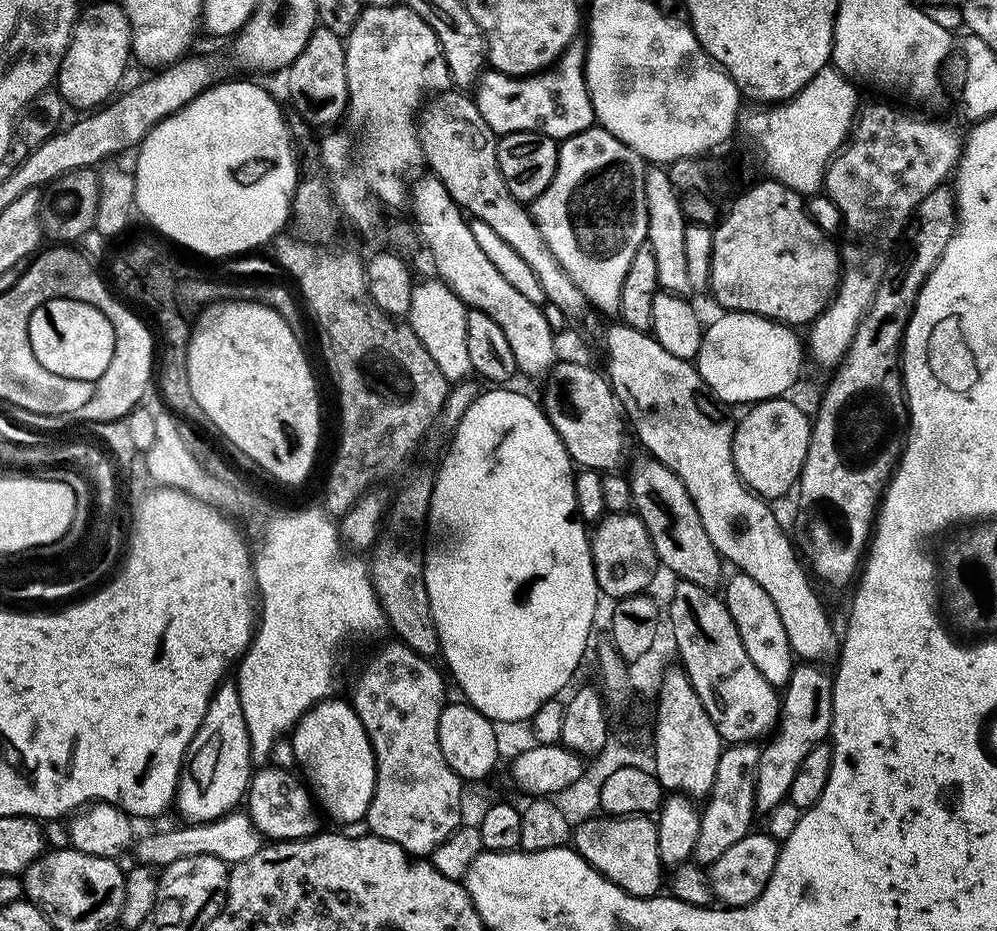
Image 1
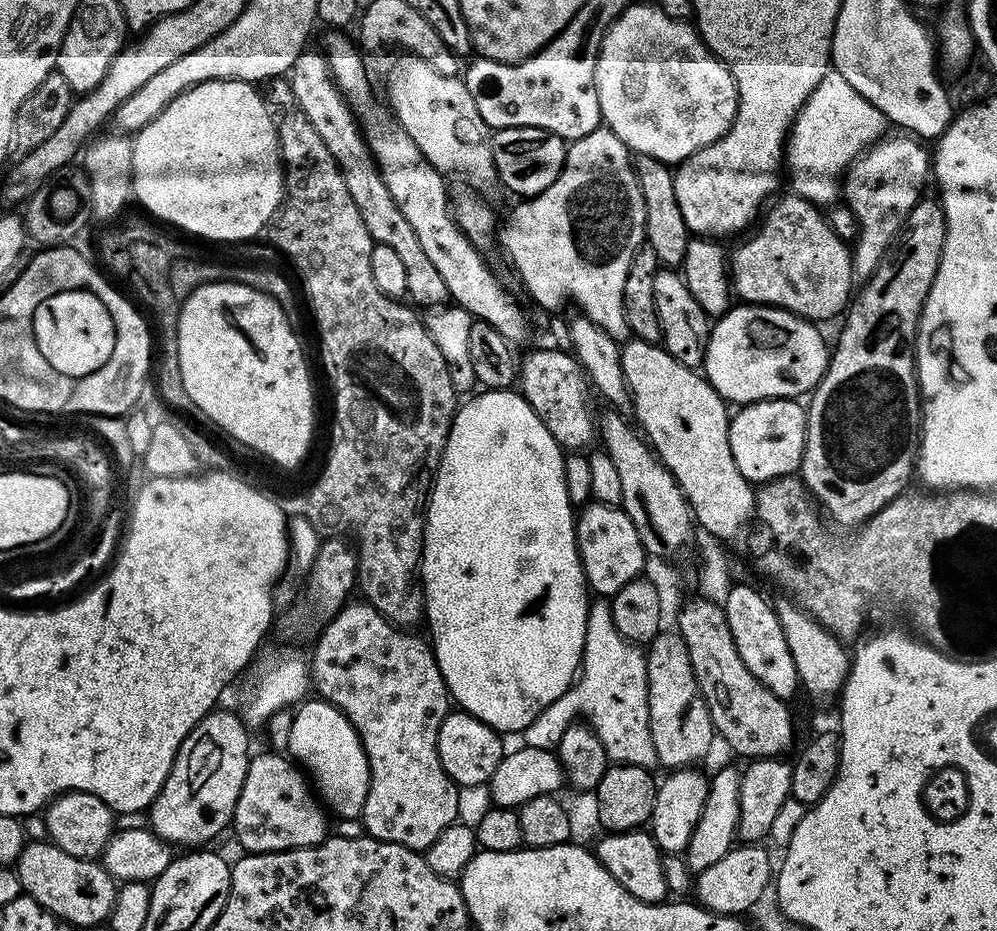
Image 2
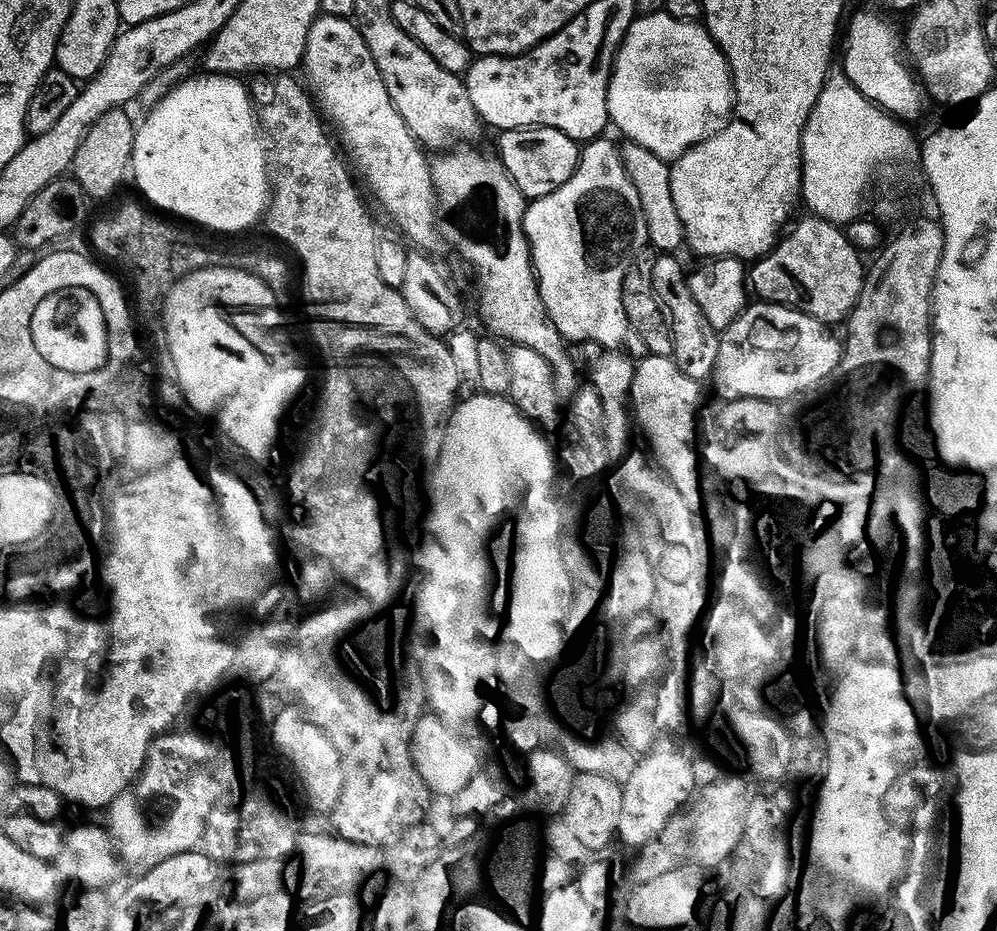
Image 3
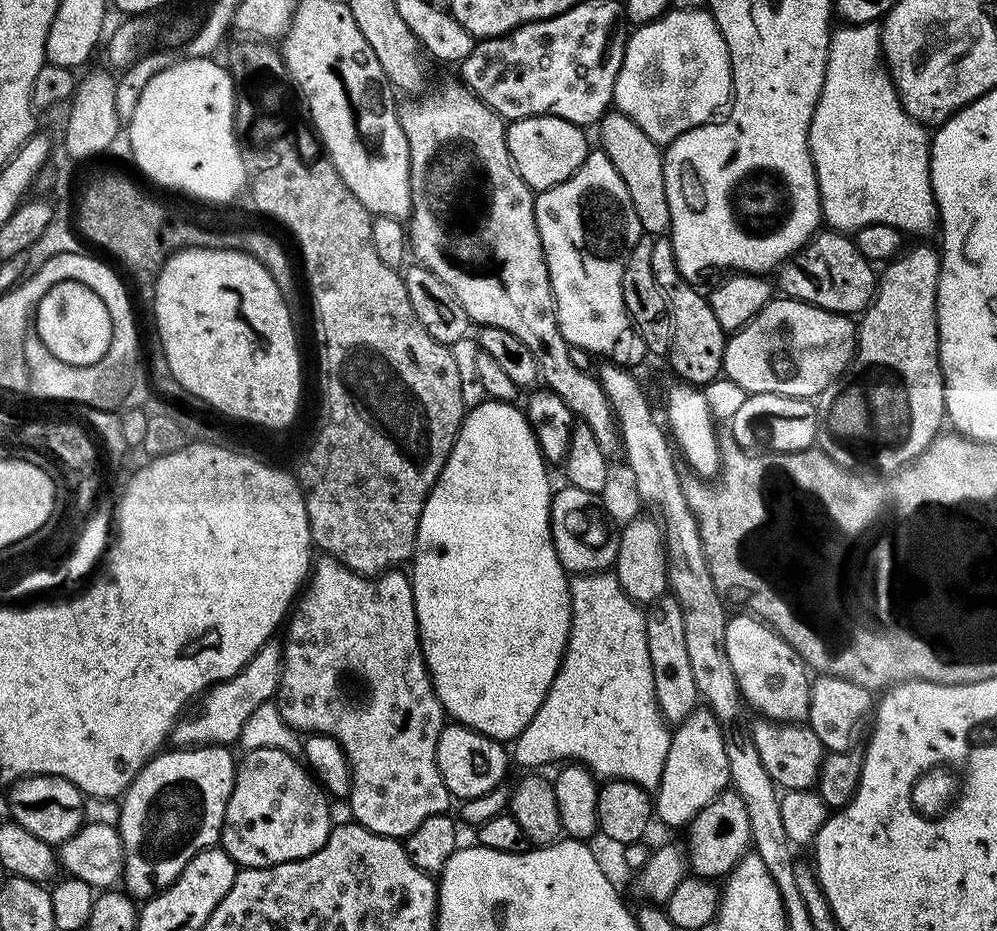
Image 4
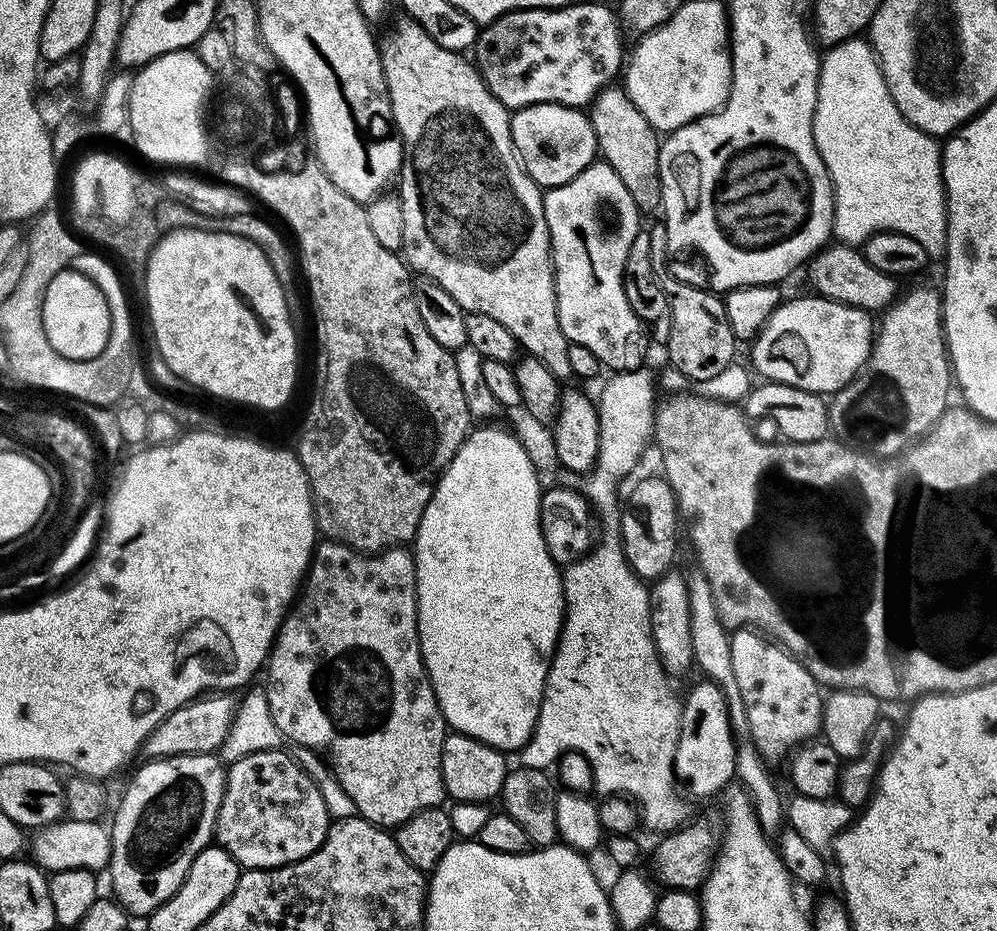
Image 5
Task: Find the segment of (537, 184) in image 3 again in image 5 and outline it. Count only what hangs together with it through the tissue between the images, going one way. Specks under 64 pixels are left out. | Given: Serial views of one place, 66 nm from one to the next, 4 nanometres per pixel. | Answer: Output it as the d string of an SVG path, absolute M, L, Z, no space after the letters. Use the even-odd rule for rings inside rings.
M535 104L529 108L522 108L511 113L512 137L516 151L520 153L520 161L524 168L539 184L541 189L557 188L573 180L581 170L588 167L597 159L595 131L589 117L579 108L568 108L564 104Z

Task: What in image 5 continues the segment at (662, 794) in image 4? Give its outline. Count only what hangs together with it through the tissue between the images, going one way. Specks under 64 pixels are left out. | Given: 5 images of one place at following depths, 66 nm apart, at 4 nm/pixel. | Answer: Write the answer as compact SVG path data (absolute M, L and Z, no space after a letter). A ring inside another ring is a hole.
M707 678L701 681L701 684L694 685L689 690L688 697L685 695L682 700L676 751L676 779L696 796L712 796L715 792L723 793L737 779L736 746L727 700L722 690Z

